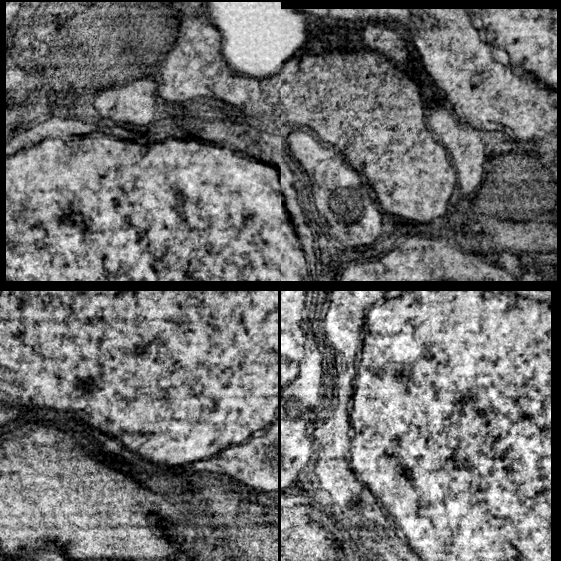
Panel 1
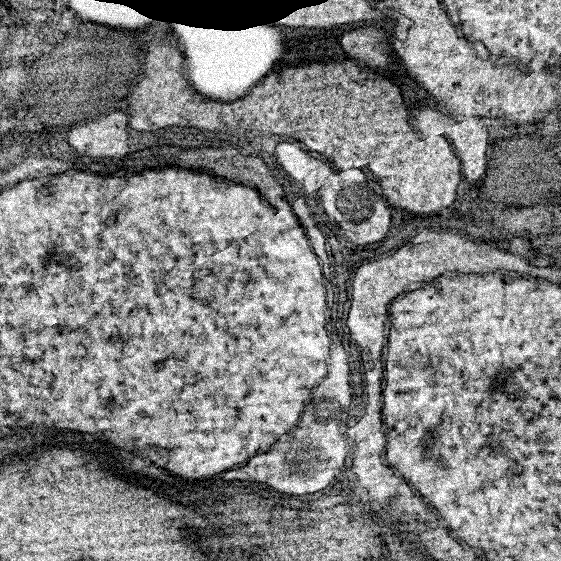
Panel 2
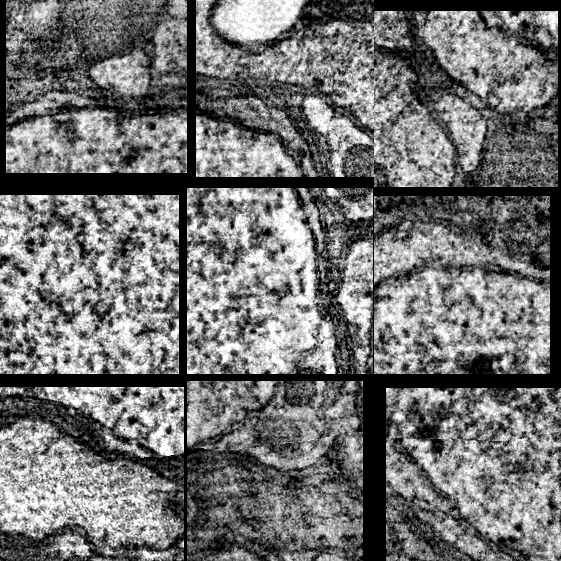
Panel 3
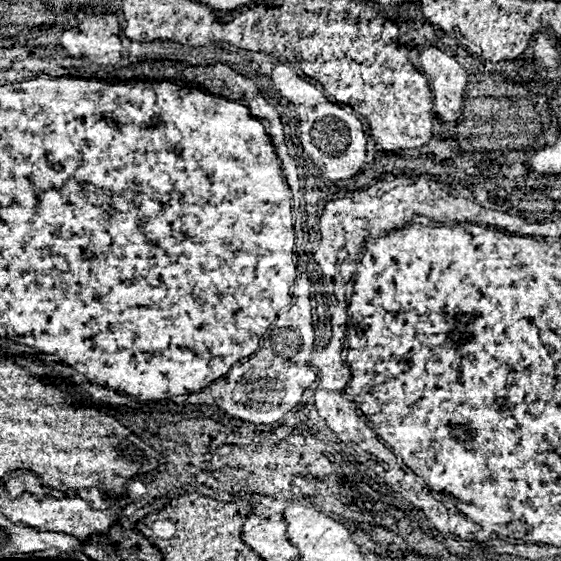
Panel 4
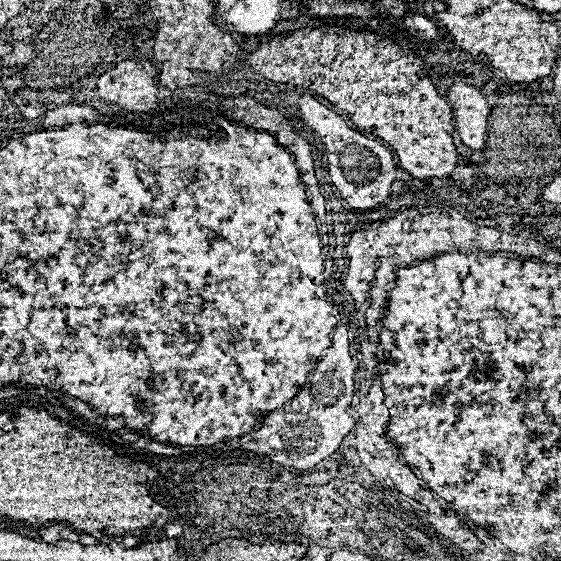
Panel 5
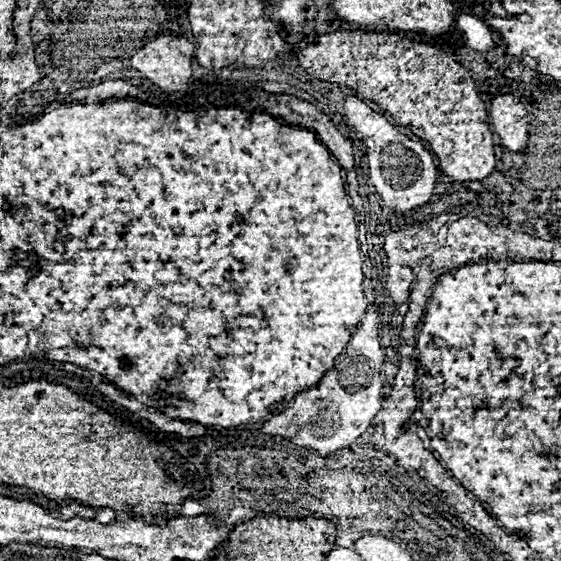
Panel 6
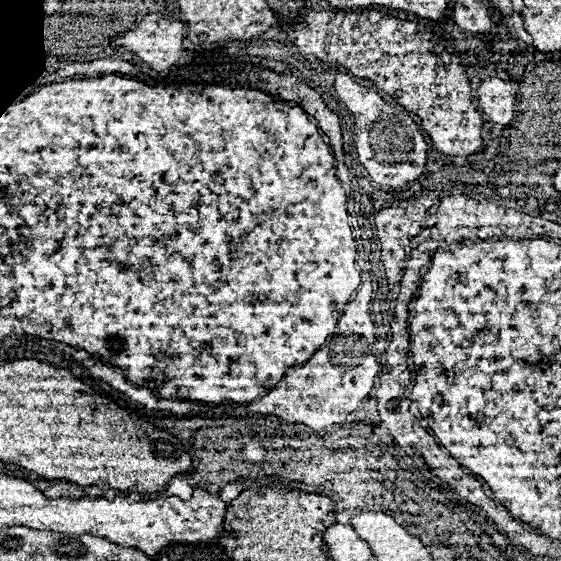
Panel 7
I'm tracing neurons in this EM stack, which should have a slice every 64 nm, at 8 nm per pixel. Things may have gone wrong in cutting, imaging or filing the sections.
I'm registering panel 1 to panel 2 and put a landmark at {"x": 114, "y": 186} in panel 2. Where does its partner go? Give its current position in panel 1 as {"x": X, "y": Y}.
{"x": 136, "y": 152}

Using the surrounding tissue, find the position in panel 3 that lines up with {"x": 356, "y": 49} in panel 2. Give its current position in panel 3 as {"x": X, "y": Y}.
{"x": 375, "y": 28}

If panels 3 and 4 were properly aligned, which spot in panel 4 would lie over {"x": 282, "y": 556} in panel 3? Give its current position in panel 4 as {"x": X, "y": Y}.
{"x": 248, "y": 511}

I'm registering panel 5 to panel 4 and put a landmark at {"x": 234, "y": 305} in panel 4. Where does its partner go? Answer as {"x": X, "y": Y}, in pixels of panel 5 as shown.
{"x": 273, "y": 353}

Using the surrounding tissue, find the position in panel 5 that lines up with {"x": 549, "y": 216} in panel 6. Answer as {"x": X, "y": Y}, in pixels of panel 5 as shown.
{"x": 508, "y": 209}

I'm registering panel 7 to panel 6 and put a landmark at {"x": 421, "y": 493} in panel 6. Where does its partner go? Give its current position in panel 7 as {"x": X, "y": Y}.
{"x": 414, "y": 470}

